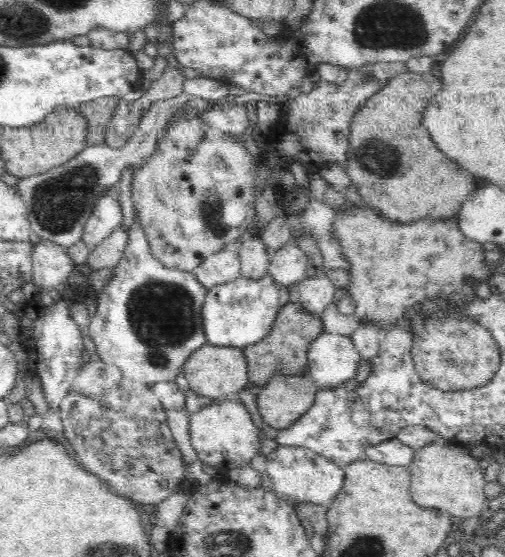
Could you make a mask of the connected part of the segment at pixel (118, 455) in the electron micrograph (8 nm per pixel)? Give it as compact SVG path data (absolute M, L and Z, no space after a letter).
M136 220L134 225L128 229L128 245L124 249L124 255L120 259L120 263L114 267L112 279L108 281L105 289L98 293L97 310L95 316L90 317L89 336L92 343L96 345L96 353L99 354L101 360L96 361L96 355L92 361L86 362L82 369L78 372L75 380L70 386L70 391L64 396L59 407L59 416L62 420L64 436L68 443L72 445L72 449L76 451L76 459L79 464L87 469L90 473L97 475L103 479L113 492L122 495L131 501L136 502L138 506L142 505L158 505L164 501L169 495L172 495L176 488L179 487L182 478L186 475L186 465L183 464L182 454L172 436L172 431L167 424L167 413L161 401L156 397L151 385L158 382L174 381L175 377L182 372L184 362L191 356L192 352L200 349L207 344L207 339L203 330L203 321L201 311L207 297L208 289L200 284L197 277L192 271L186 272L176 268L168 268L161 261L158 261L150 251L148 238L144 233L141 222Z

